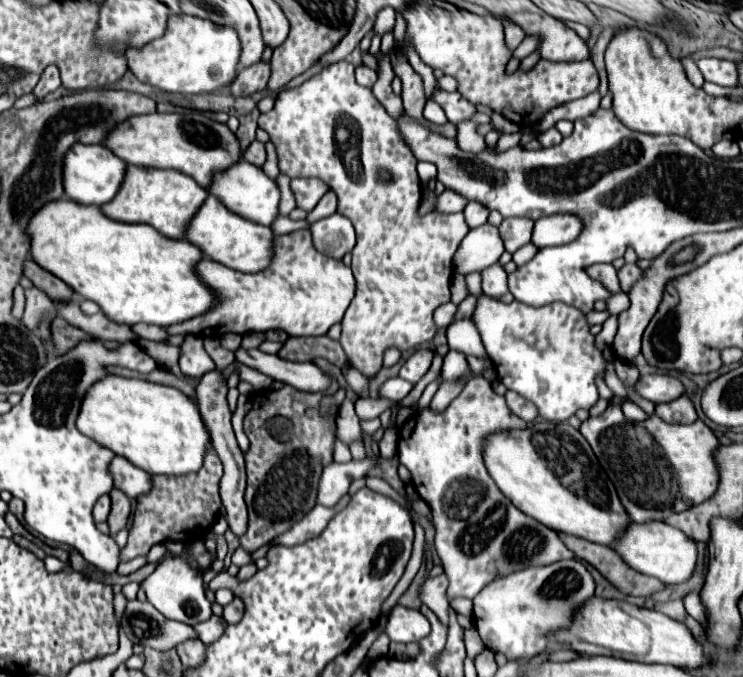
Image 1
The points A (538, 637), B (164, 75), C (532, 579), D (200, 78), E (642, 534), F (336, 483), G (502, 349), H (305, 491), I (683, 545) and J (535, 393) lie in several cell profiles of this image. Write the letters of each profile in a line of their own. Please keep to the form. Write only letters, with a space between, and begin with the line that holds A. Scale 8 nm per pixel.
A C
B D
E I
F
G J
H

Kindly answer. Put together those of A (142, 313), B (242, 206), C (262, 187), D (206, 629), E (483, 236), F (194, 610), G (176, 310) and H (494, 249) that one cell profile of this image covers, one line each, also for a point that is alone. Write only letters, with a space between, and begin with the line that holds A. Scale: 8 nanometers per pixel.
A G
B C
D
E H
F

